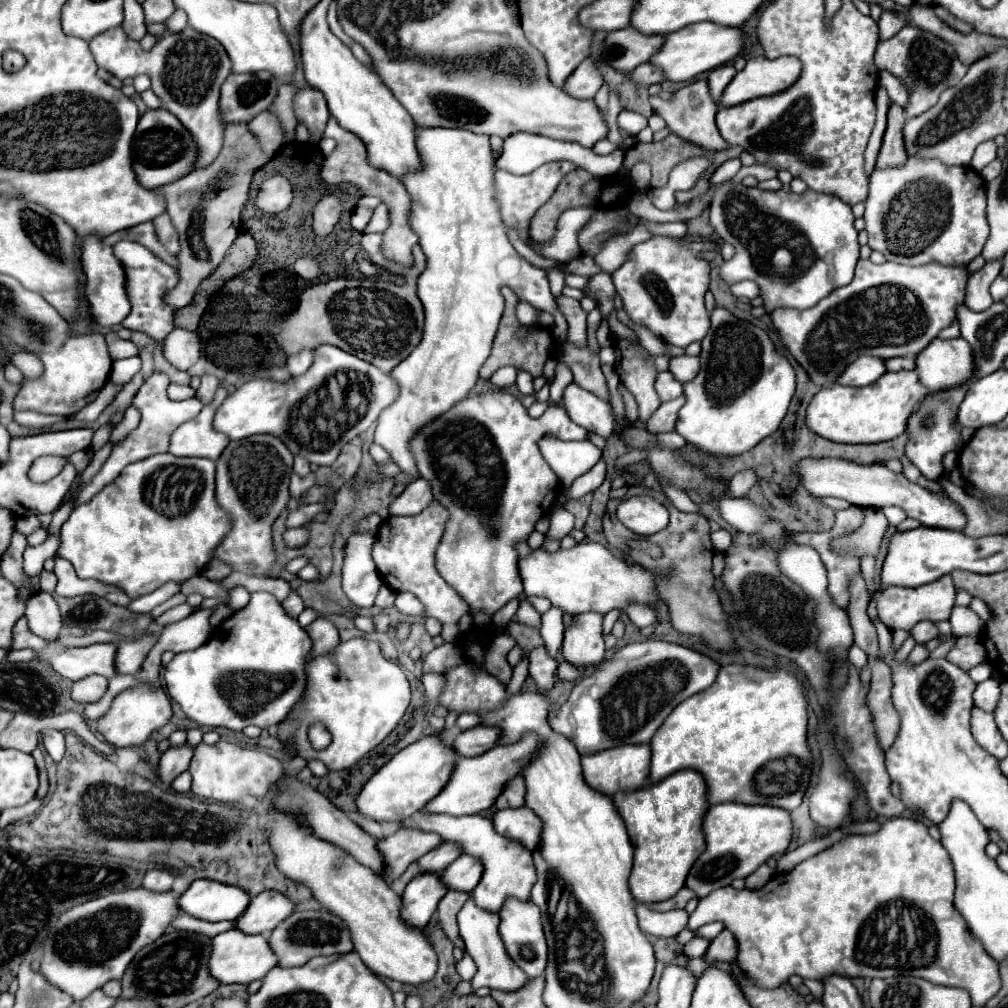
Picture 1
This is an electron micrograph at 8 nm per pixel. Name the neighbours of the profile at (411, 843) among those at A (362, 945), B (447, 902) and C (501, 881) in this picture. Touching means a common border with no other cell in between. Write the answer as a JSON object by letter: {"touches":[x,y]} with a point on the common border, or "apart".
{"A":{"touches":[385,881]},"B":"apart","C":{"touches":[428,831]}}

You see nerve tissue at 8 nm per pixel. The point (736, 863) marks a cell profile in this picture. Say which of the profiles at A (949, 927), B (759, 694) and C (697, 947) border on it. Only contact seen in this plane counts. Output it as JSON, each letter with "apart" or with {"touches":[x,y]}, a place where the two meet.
{"A":{"touches":[714,890]},"B":{"touches":[752,804]},"C":"apart"}

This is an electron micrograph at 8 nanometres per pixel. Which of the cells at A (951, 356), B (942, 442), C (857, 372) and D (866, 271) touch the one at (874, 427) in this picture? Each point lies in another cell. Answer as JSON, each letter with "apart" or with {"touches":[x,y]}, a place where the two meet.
{"A":{"touches":[920,381]},"B":{"touches":[915,412]},"C":{"touches":[860,386]},"D":{"touches":[829,386]}}

